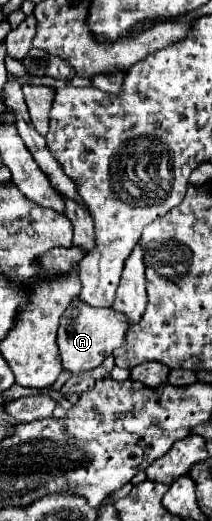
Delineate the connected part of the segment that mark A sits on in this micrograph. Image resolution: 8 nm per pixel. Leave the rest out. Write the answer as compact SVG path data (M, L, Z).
M74 299L66 309L58 329L58 349L60 349L62 369L70 371L72 375L82 375L84 371L98 367L116 347L124 345L124 335L128 329L130 325L126 325L122 313L116 313L114 309L108 307L94 309L90 305L84 305L80 299Z

